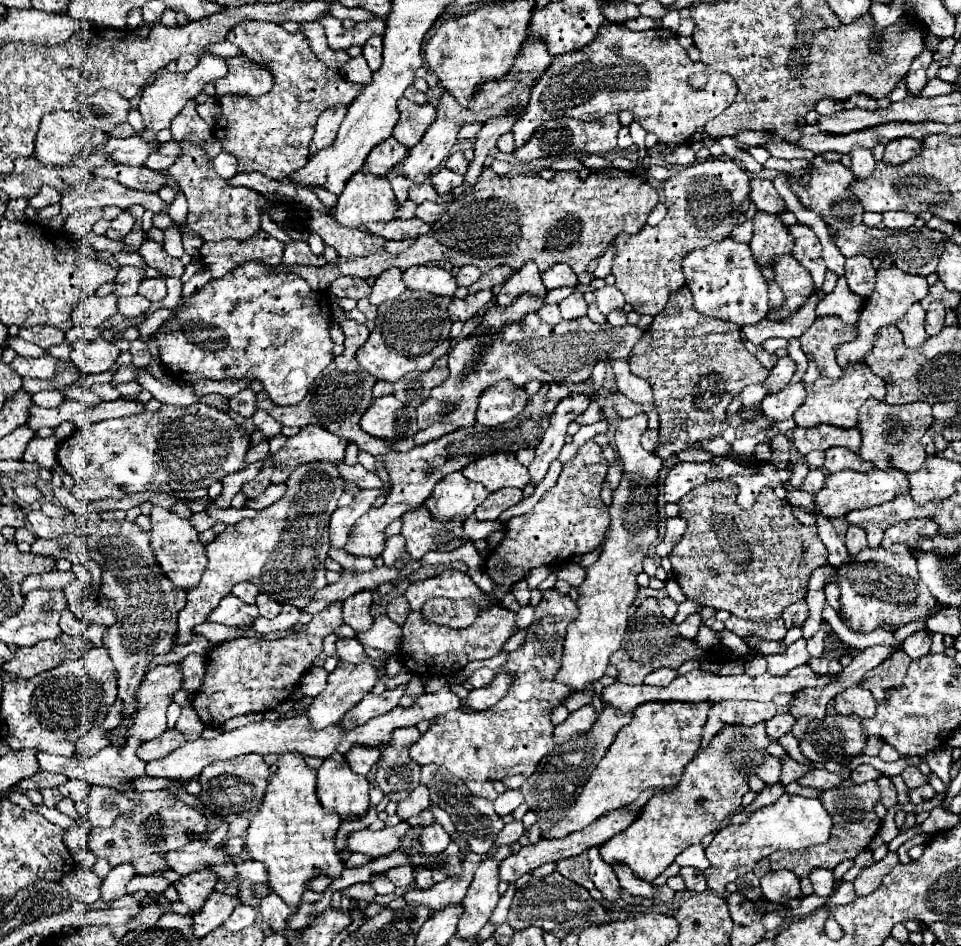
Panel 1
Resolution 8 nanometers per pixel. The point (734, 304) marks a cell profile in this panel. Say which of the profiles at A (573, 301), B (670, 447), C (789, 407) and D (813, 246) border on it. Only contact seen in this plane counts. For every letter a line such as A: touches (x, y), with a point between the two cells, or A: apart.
A: apart
B: touches (705, 314)
C: apart
D: apart

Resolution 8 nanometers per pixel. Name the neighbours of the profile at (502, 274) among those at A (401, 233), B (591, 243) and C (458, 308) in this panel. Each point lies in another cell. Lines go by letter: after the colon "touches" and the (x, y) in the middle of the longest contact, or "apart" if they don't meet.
A: apart
B: touches (500, 265)
C: touches (482, 290)

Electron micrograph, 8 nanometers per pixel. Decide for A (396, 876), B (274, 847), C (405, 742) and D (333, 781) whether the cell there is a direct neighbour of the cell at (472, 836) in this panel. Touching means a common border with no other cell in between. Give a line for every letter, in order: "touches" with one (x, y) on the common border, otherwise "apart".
A: apart
B: apart
C: touches (419, 776)
D: apart

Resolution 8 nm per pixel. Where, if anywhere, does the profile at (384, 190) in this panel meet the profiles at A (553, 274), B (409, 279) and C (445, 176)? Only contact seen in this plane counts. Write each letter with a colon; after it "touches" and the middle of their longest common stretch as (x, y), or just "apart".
A: apart
B: apart
C: apart

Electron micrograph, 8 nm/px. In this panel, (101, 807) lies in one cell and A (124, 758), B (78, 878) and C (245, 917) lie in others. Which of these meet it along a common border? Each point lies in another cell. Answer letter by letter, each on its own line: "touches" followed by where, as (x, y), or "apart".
A: touches (108, 786)
B: apart
C: apart

